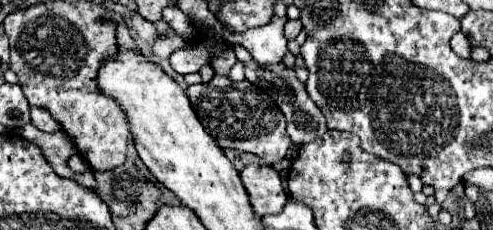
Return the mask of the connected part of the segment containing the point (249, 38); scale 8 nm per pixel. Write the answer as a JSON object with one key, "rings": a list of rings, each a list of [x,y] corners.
{"rings":[[[273,16],[269,24],[261,28],[247,30],[243,34],[237,34],[227,24],[223,24],[223,42],[235,46],[243,46],[249,50],[253,60],[257,64],[279,64],[287,52],[287,40],[283,36],[283,26],[287,18]]]}

